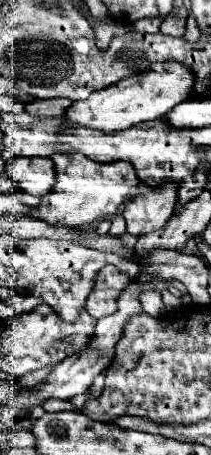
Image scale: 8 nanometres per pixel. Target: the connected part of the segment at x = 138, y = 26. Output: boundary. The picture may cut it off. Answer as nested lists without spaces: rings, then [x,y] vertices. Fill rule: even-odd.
[[[165,17],[140,19],[133,22],[133,29],[142,33],[157,33],[159,32],[159,27],[164,19]]]

